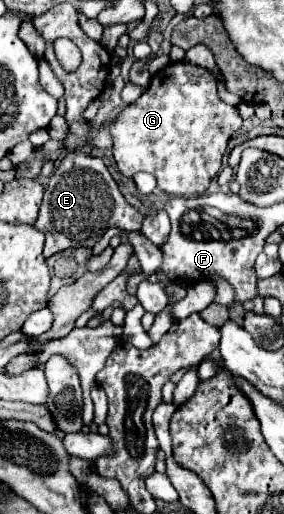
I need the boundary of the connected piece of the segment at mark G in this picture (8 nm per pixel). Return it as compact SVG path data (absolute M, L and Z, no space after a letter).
M178 61L166 65L162 71L158 71L150 87L142 93L142 97L124 107L110 123L110 135L114 141L114 153L116 153L116 165L122 175L132 177L134 173L146 171L152 173L158 179L158 187L166 191L168 195L180 195L180 197L194 197L202 195L210 181L218 177L222 155L228 147L228 139L234 131L238 131L242 125L242 117L238 115L238 109L232 105L226 105L218 93L216 93L216 79L212 73L204 67Z

